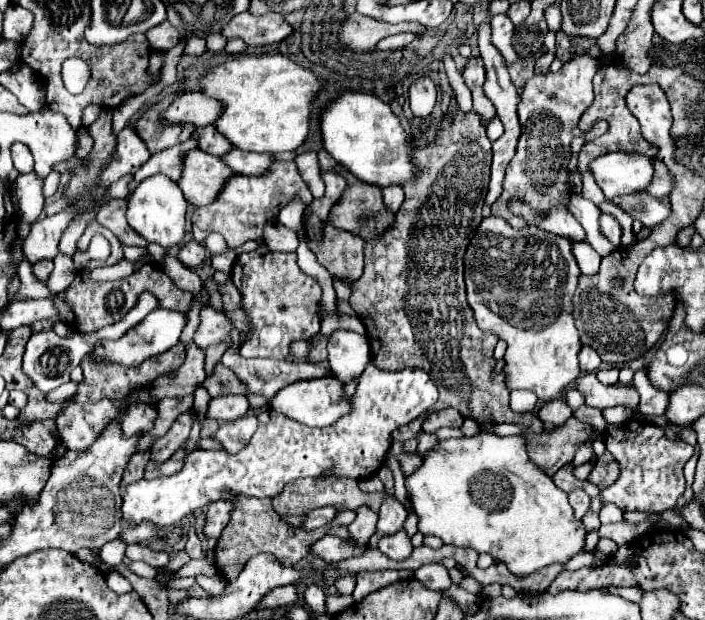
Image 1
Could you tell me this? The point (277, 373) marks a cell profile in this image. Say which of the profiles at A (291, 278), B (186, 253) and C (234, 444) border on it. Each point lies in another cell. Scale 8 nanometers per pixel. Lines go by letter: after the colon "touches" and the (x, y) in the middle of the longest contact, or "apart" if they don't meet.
A: touches (261, 357)
B: apart
C: apart

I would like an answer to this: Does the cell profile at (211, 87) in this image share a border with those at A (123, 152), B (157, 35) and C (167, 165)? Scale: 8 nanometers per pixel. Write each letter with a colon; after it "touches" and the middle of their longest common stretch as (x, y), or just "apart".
A: apart
B: apart
C: apart

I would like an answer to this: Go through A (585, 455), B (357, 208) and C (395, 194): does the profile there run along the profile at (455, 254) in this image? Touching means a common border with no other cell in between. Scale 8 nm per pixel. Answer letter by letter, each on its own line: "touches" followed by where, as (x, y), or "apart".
A: touches (578, 448)
B: touches (389, 225)
C: touches (403, 199)

